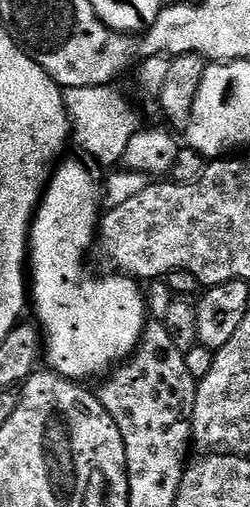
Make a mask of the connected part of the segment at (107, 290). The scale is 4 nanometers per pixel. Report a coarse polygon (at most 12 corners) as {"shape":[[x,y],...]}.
{"shape":[[55,165],[32,217],[30,304],[42,360],[77,382],[128,359],[141,285],[84,265],[102,188]]}

